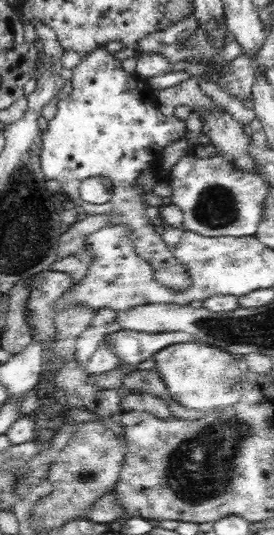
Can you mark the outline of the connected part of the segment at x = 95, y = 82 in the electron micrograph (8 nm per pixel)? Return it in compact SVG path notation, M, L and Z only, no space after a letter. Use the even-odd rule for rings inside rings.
M99 46L89 54L84 54L81 62L72 71L71 83L73 91L68 96L61 97L57 105L56 115L48 121L47 129L41 132L42 155L40 162L42 172L46 180L55 180L61 184L62 192L65 192L69 199L83 208L87 216L113 214L113 221L110 226L121 225L129 227L133 240L135 253L145 259L154 270L154 277L157 282L180 292L191 284L191 276L183 264L173 257L169 252L168 244L162 236L156 233L156 227L152 225L151 219L147 217L148 206L143 203L144 195L138 187L139 175L147 167L156 167L160 162L163 151L171 143L179 140L187 133L185 122L175 116L167 118L158 110L158 102L153 100L153 89L145 79L138 79L135 74L123 70L121 62L115 58L115 53L109 52L105 46ZM105 176L113 185L110 201L103 205L93 205L80 199L80 187L89 177Z

